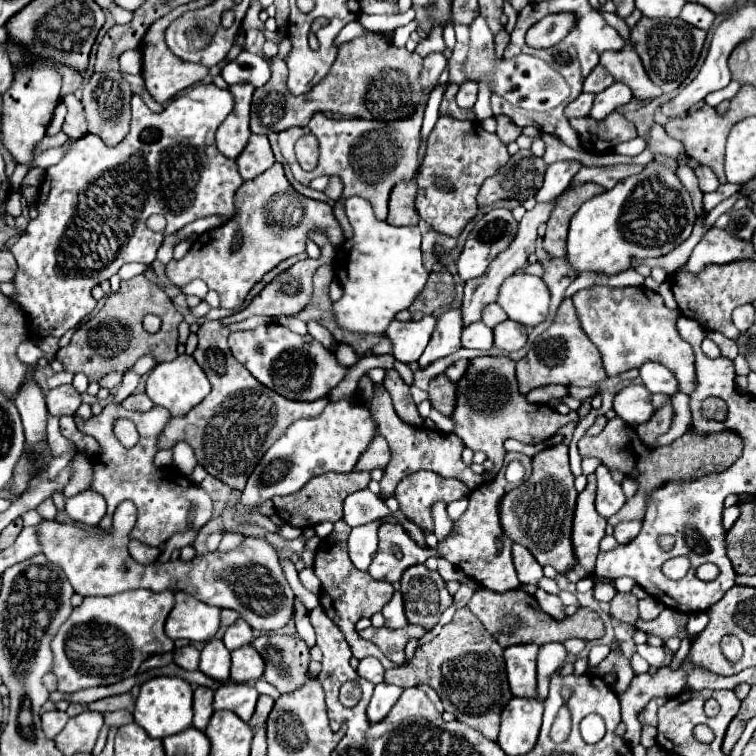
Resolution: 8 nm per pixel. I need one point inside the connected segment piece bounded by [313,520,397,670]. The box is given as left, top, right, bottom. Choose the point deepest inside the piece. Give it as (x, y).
(348, 594)

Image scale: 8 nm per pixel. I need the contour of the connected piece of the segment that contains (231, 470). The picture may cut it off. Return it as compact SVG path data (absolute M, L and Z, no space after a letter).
M251 316L237 324L219 324L217 320L205 322L197 336L199 346L193 354L197 364L207 374L213 390L211 394L195 406L185 418L171 418L165 424L165 430L161 432L159 450L173 448L175 442L185 440L191 444L197 462L215 478L221 482L227 482L235 490L243 490L247 476L253 472L261 456L269 450L269 446L287 430L289 424L293 424L299 418L311 418L319 416L323 408L329 402L329 396L319 398L315 402L293 402L283 398L281 394L269 390L267 386L259 384L247 370L241 366L229 352L227 342L221 344L221 338L227 338L231 332L252 330L257 326L272 322L269 316Z

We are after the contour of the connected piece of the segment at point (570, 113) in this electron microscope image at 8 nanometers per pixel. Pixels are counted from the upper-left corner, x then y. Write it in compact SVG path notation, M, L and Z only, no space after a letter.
M581 94L577 100L573 100L573 102L569 102L567 104L567 108L565 108L565 116L571 120L571 118L585 118L585 116L589 116L589 110L591 110L591 106L593 106L593 94Z

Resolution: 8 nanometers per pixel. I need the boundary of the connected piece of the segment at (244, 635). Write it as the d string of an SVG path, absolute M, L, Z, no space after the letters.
M241 618L231 624L223 636L223 642L229 650L235 650L239 646L245 646L245 644L251 644L253 642L253 632L251 632L251 626L247 626Z

